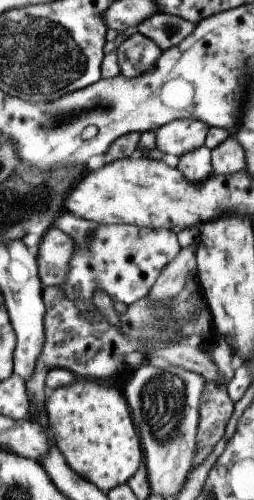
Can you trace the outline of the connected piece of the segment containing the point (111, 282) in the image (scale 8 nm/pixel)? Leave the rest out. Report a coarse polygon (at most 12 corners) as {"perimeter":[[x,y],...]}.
{"perimeter":[[100,224],[74,246],[69,300],[146,298],[177,231]]}

